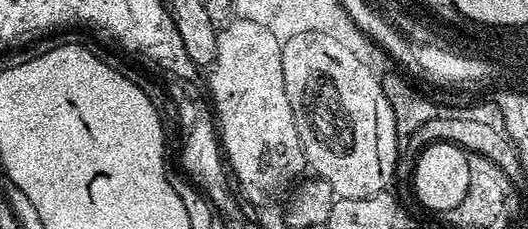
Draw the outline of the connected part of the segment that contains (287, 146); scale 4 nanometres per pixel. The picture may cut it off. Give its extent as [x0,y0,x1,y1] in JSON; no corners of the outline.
[208,18,308,203]

